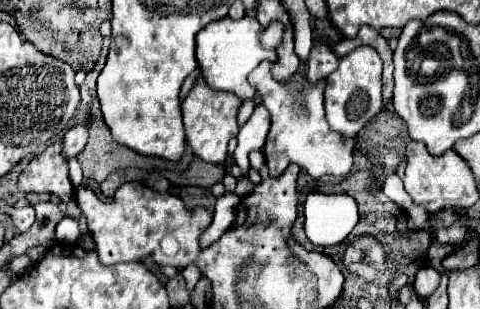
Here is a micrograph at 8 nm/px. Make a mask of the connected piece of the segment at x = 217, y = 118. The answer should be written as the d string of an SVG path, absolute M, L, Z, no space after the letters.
M198 78L196 86L190 90L186 100L182 102L186 140L198 158L210 164L222 164L226 160L228 142L236 138L238 134L238 122L236 122L238 106L240 106L240 100L234 94L212 90L204 84L202 78Z

